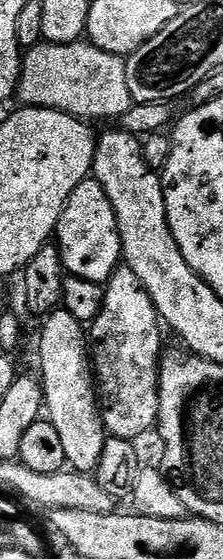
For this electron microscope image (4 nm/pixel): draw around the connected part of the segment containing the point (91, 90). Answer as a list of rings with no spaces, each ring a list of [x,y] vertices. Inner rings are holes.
[[[86,40],[75,41],[71,45],[49,45],[40,43],[22,54],[19,71],[17,97],[24,106],[41,109],[56,109],[80,119],[91,117],[113,117],[119,119],[133,106],[126,83],[124,58],[114,57],[109,51],[101,51]]]

